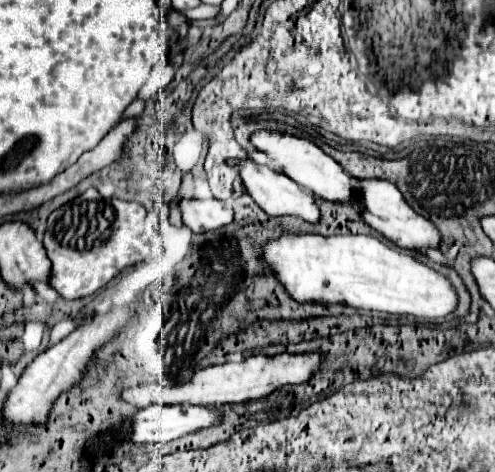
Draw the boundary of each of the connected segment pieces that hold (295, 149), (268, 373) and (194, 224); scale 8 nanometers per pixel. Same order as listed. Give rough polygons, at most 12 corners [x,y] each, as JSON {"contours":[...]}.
{"contours":[[[262,130],[252,144],[302,188],[358,202],[360,182],[314,142]],[[318,354],[250,356],[198,370],[176,388],[124,400],[242,404],[306,384]],[[180,200],[194,234],[228,226],[234,216],[222,200]]]}

